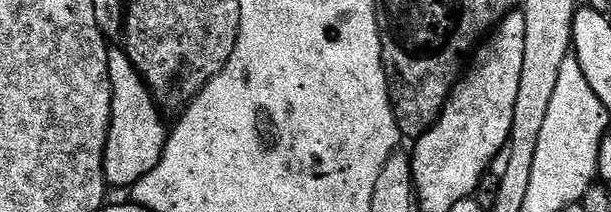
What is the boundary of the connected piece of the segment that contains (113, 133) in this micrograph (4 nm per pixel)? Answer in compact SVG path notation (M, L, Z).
M108 48L108 75L110 76L110 86L112 87L112 115L110 116L110 130L106 140L106 150L104 151L104 175L107 186L118 189L129 190L137 181L144 179L156 163L164 155L164 147L168 136L168 125L162 122L163 110L154 99L146 81L138 74L136 67L130 62L130 56L126 54L125 48Z

